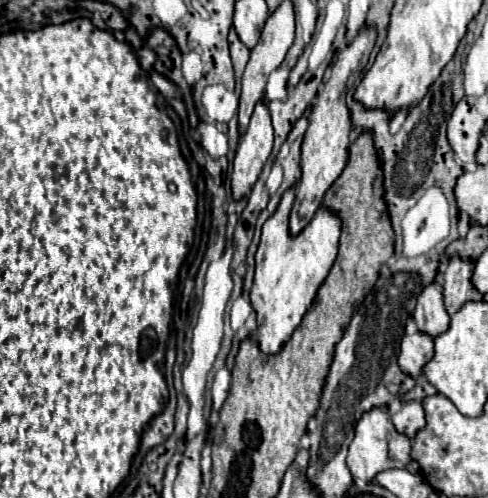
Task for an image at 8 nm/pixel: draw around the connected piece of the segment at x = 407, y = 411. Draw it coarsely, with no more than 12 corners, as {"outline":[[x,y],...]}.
{"outline":[[407,401],[391,415],[399,433],[413,437],[425,415],[419,401]]}

